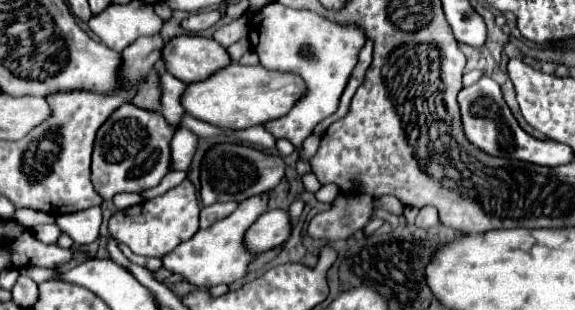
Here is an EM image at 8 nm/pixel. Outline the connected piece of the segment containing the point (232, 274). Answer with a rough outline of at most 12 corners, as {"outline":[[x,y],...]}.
{"outline":[[267,195],[199,229],[163,257],[163,267],[209,289],[245,277],[243,247]]}

